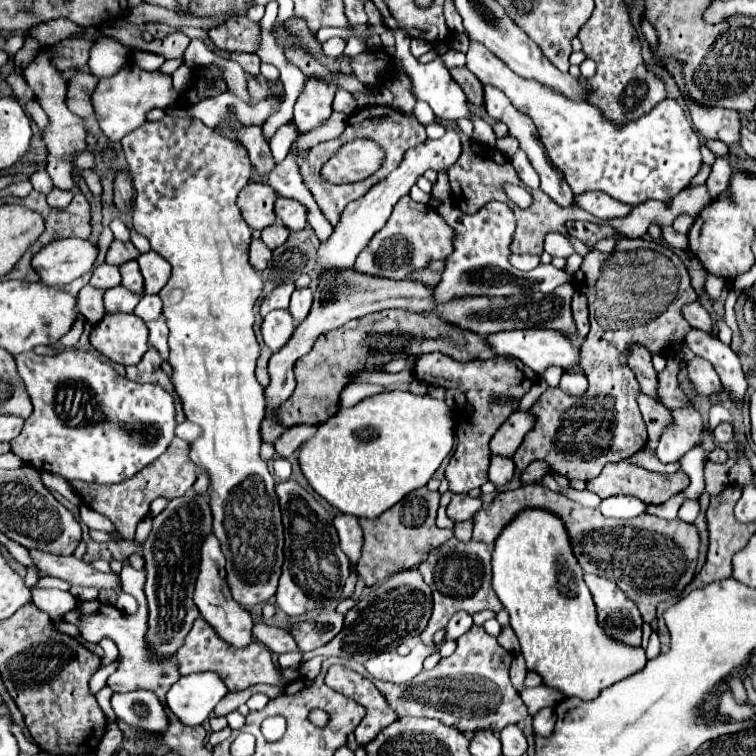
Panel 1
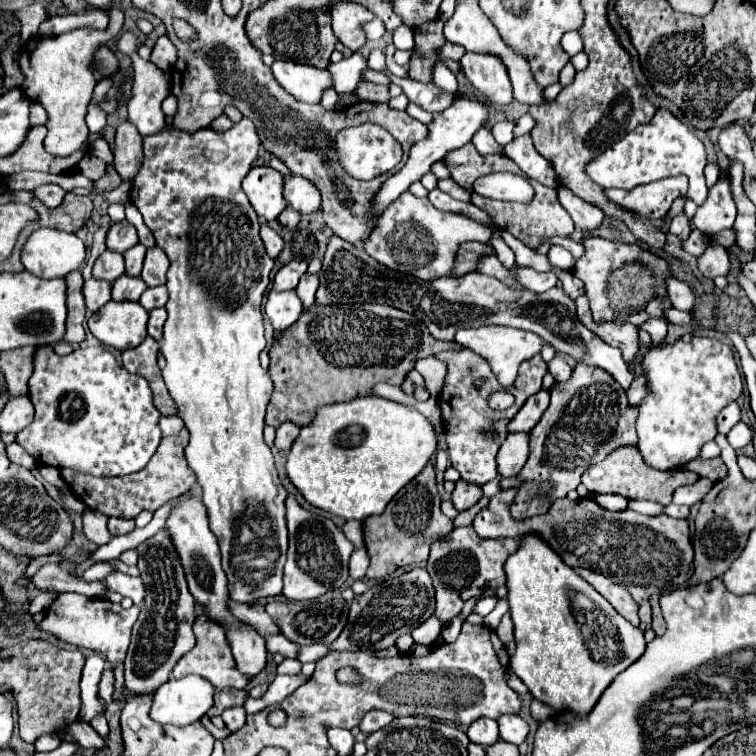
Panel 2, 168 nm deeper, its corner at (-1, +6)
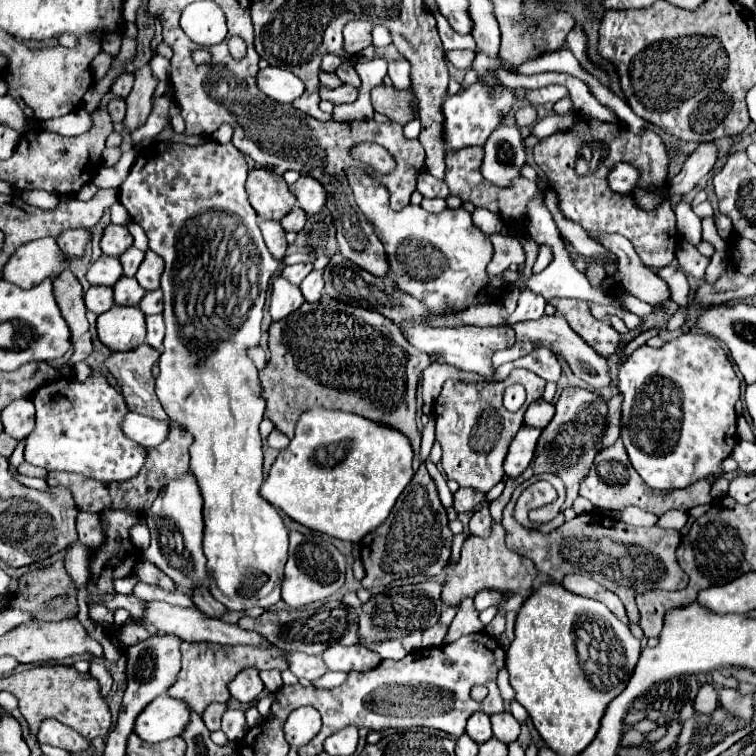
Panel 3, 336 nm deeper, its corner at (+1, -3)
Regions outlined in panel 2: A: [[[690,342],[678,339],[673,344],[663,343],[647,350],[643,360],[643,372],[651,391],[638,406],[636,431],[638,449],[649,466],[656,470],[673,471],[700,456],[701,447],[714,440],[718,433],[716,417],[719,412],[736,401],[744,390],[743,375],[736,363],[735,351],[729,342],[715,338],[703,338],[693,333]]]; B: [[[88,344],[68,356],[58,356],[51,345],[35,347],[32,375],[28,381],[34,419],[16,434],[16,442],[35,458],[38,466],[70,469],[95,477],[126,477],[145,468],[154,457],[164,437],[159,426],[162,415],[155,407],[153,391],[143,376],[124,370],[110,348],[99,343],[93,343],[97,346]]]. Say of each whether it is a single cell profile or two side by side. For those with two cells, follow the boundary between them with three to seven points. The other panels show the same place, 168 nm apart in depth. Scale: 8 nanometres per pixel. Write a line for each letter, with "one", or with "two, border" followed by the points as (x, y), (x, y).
A: one
B: one

